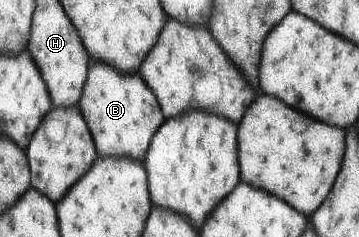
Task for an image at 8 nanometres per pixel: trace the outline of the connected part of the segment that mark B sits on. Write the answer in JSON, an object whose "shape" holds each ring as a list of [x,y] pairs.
{"shape":[[[90,58],[88,77],[78,103],[100,157],[126,153],[130,159],[144,161],[152,137],[162,125],[164,117],[156,95],[150,91],[140,72],[122,75],[114,67],[106,67],[106,63],[98,63],[96,59]]]}

